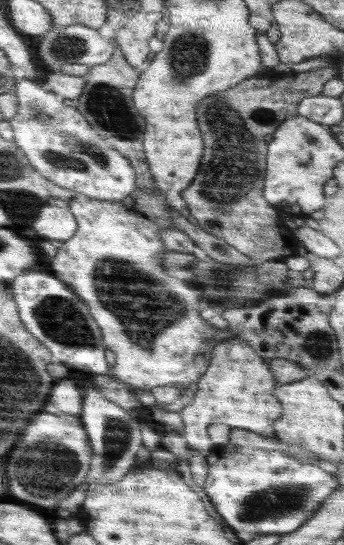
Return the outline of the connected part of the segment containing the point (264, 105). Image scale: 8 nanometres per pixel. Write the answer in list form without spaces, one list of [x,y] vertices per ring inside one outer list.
[[[308,71],[291,76],[271,73],[253,76],[224,92],[204,98],[196,112],[198,126],[204,138],[204,154],[196,180],[192,180],[192,186],[183,190],[181,197],[186,201],[190,214],[198,221],[201,230],[221,238],[254,262],[283,261],[295,255],[299,247],[293,232],[282,222],[280,212],[263,195],[267,175],[267,143],[281,122],[297,115],[298,103],[309,96],[320,94],[326,82],[328,80],[310,80]]]

